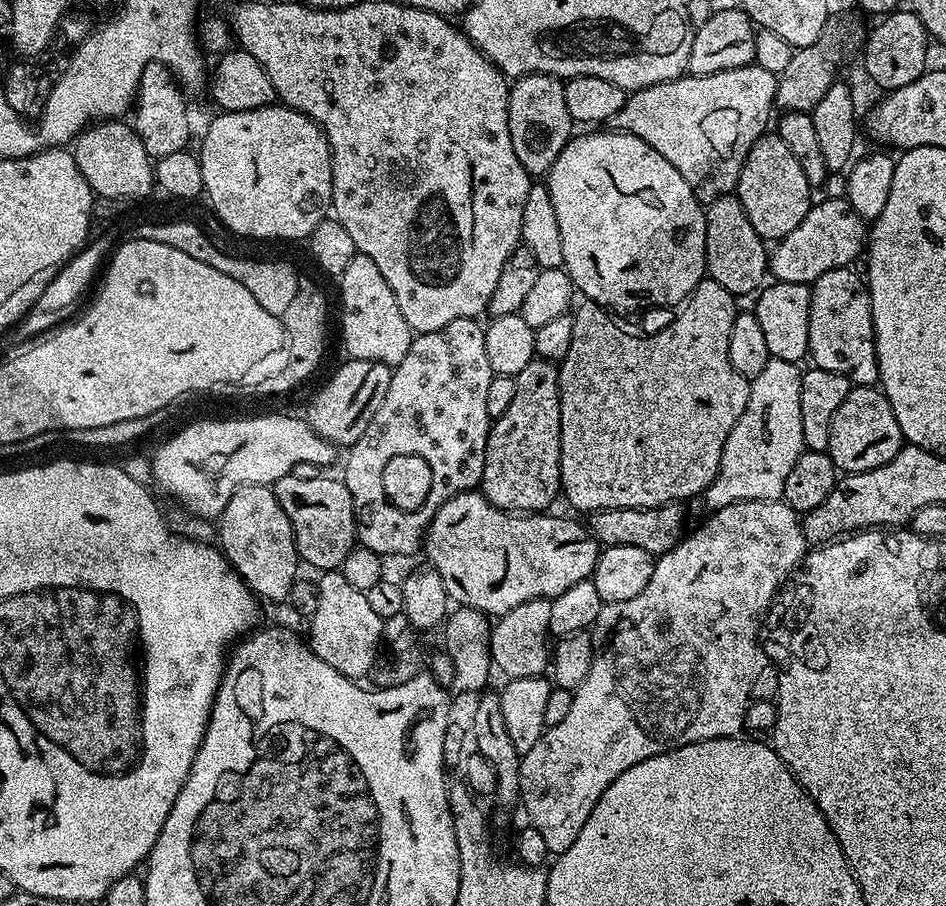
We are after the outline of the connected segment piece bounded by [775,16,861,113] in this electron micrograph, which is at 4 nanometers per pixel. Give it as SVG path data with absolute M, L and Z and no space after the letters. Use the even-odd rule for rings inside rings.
M840 16L829 19L828 24L822 30L818 42L810 42L810 46L802 46L793 51L786 70L778 74L776 86L775 107L784 112L807 112L811 113L818 102L822 102L822 94L830 90L830 86L837 83L840 72L840 63L844 55L851 50L861 39L860 24L852 16Z

